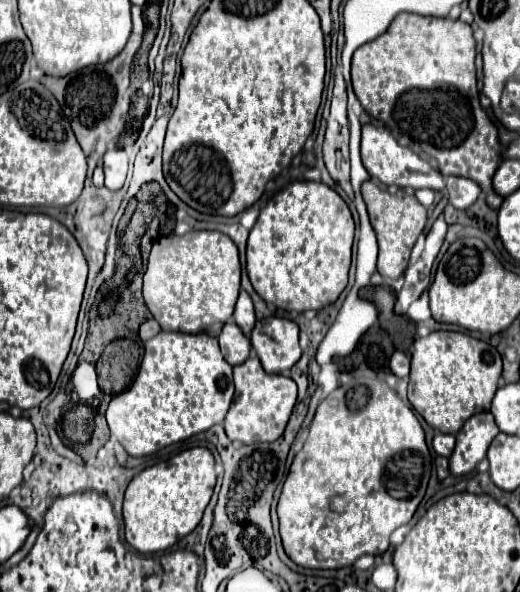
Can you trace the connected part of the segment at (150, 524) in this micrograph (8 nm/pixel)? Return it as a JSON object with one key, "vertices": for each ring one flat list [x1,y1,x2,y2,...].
{"vertices":[[189,448,165,462,145,468,129,482,125,492,125,540,141,554,171,548,201,522,203,510,207,508,215,488,215,480,215,462,207,448]]}

